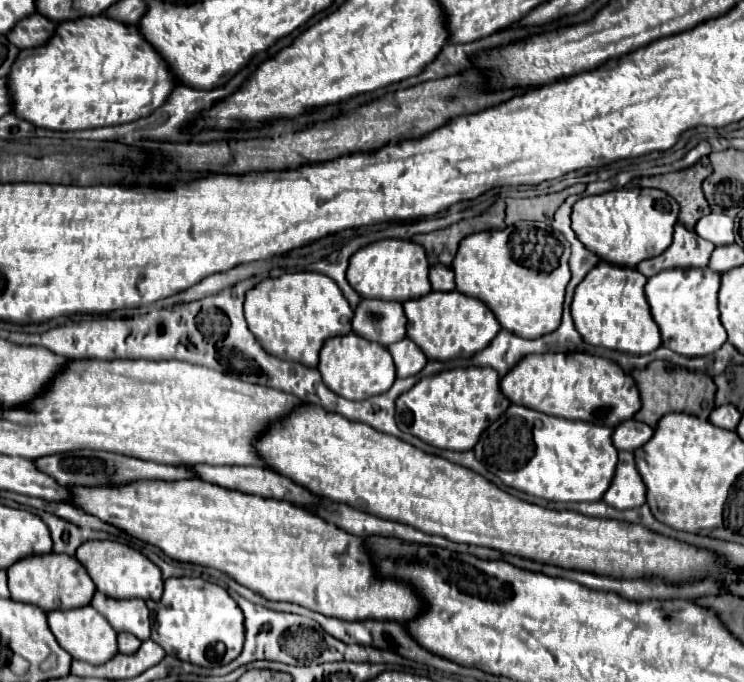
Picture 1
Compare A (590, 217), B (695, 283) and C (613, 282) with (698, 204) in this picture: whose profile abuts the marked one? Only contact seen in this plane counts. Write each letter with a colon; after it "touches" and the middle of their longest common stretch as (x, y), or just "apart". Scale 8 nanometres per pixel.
A: touches (668, 194)
B: apart
C: apart

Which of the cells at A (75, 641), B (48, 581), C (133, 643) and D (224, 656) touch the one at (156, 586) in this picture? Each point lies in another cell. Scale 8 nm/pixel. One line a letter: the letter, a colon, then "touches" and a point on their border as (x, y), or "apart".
A: apart
B: touches (86, 570)
C: apart
D: touches (161, 594)

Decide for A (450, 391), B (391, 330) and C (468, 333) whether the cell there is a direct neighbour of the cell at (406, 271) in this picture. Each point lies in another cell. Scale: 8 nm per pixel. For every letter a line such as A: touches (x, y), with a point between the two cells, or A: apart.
A: apart
B: touches (381, 299)
C: touches (418, 297)

